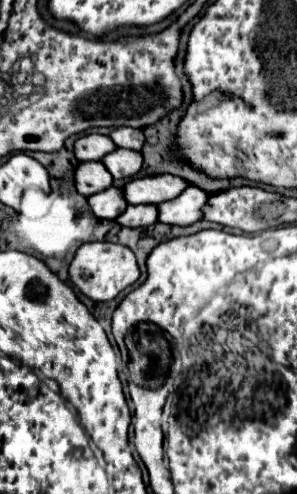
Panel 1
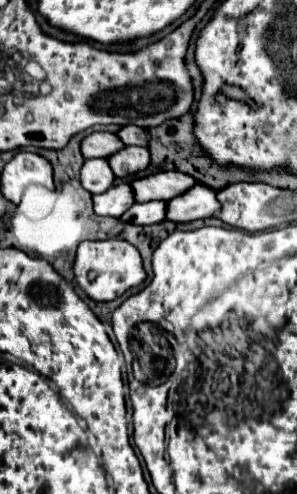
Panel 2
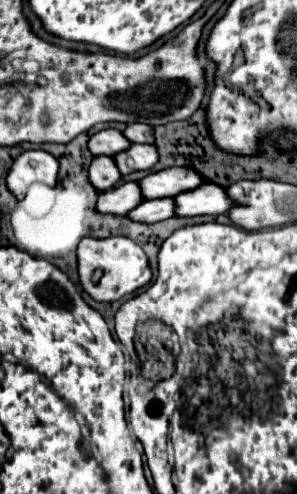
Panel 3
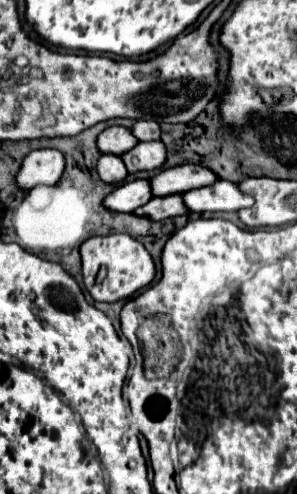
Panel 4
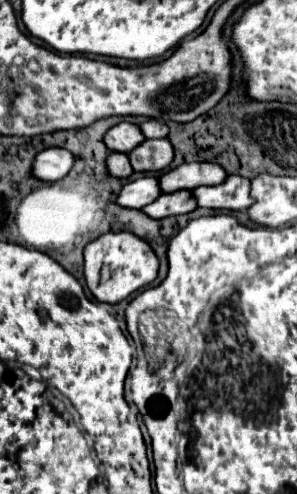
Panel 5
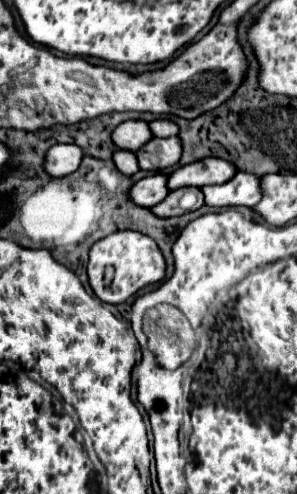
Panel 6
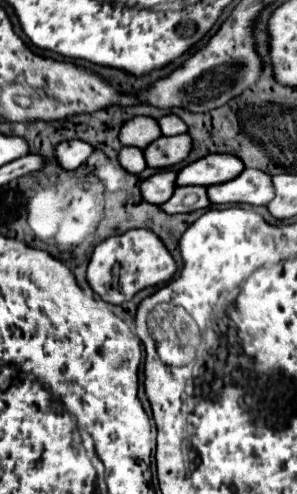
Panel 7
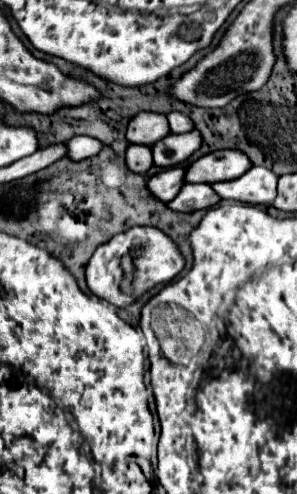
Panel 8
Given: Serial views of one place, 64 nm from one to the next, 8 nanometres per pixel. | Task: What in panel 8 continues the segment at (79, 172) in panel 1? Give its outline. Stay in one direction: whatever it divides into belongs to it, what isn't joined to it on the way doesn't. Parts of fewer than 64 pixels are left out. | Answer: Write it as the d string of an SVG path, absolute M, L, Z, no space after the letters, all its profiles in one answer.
M130 144L126 150L126 164L132 172L146 174L152 168L152 148L146 144Z

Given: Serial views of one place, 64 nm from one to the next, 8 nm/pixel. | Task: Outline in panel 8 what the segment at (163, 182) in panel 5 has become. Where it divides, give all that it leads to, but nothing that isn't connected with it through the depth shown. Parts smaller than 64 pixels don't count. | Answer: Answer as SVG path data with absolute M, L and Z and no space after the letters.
M236 148L218 150L192 162L186 170L186 182L214 184L222 180L236 180L248 172L248 168L252 168L252 160L244 156L244 152Z

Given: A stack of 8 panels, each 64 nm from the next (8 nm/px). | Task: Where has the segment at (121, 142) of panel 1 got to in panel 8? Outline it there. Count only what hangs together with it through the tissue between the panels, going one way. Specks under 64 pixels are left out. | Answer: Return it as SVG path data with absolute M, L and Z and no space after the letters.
M170 112L168 114L168 122L174 134L184 134L184 132L192 132L194 130L194 122L190 116L182 114L182 112Z

